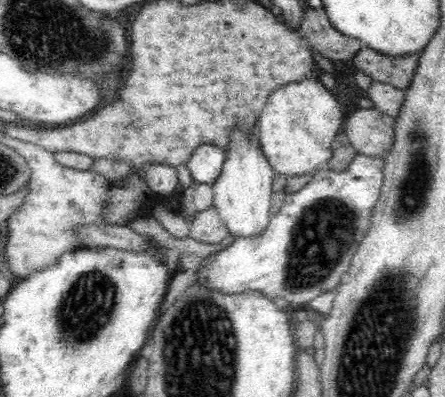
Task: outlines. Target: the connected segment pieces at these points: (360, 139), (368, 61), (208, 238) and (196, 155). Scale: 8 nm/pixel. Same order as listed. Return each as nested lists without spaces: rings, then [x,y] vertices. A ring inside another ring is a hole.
[[[374,108],[355,110],[343,122],[342,132],[357,154],[385,159],[393,145],[392,122]]]
[[[362,44],[360,50],[352,58],[352,66],[360,72],[365,72],[376,82],[384,82],[396,89],[406,91],[414,78],[420,54],[403,55],[394,58],[386,54],[379,54],[369,46]]]
[[[215,209],[196,213],[189,228],[190,238],[202,244],[220,244],[224,236],[228,235],[228,228]]]
[[[196,146],[186,164],[194,184],[212,186],[222,172],[224,158],[225,151],[219,146]]]

